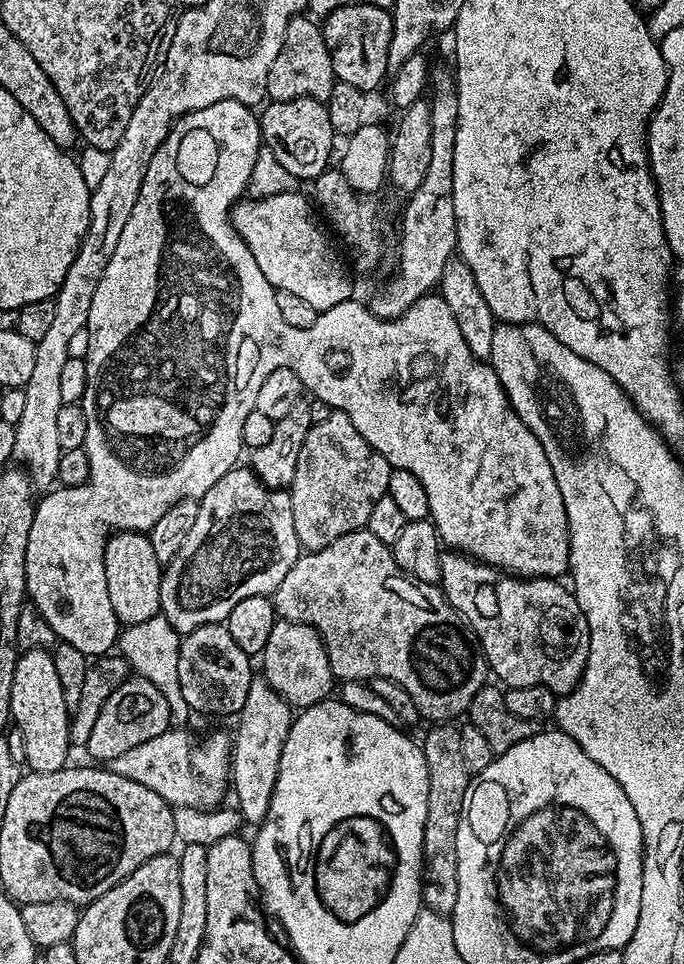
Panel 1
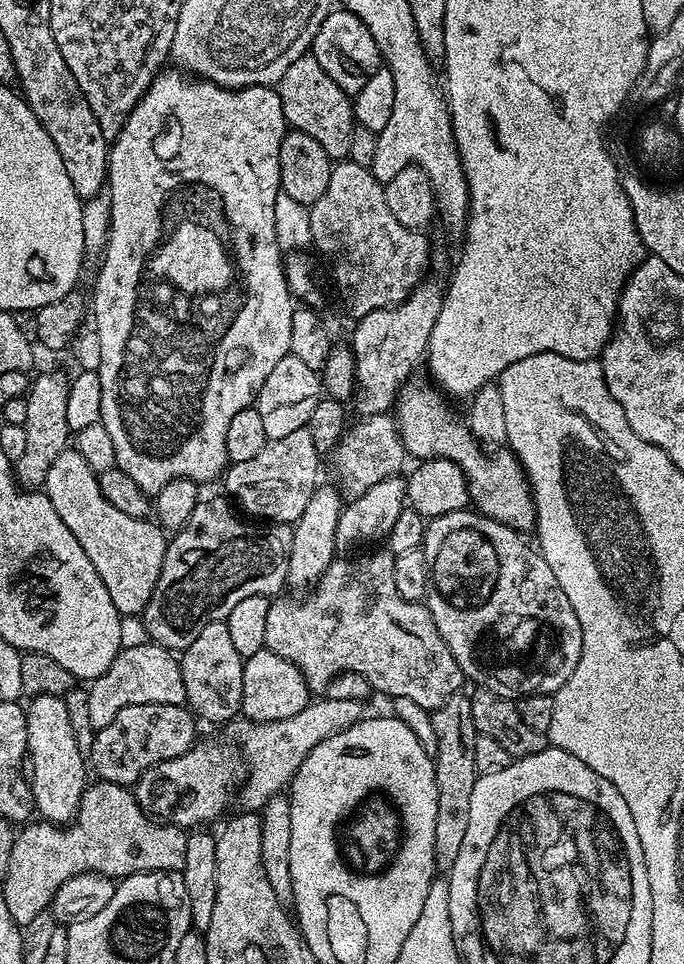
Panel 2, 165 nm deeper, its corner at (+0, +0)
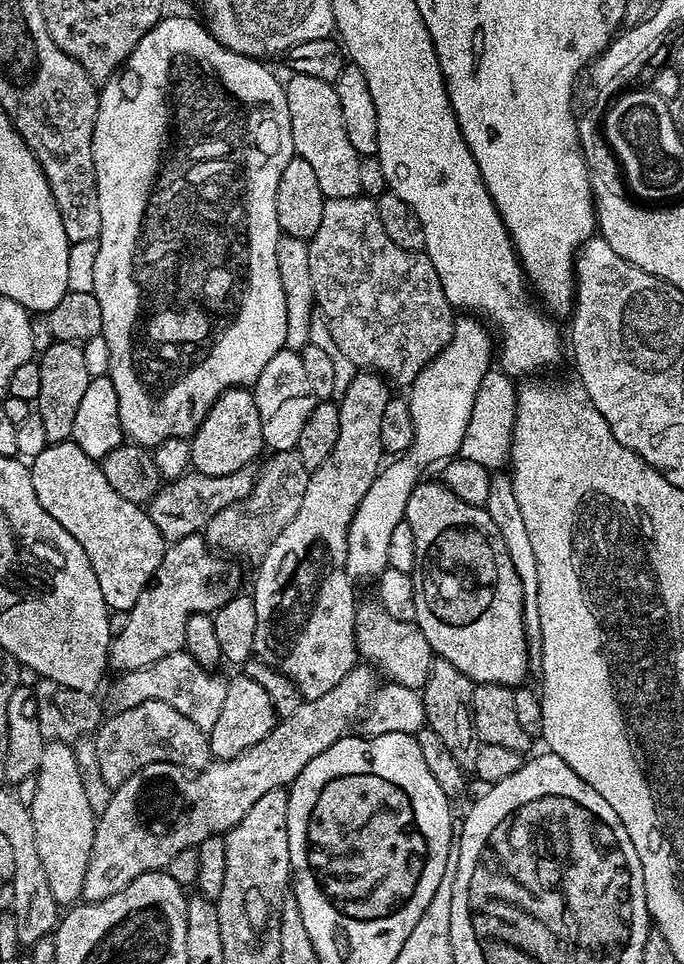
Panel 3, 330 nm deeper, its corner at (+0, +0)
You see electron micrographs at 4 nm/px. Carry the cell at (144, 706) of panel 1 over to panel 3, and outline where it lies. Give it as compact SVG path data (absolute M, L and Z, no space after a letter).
M162 701L143 702L128 710L111 713L96 729L94 739L102 778L106 778L113 790L147 764L176 764L185 770L199 770L213 759L208 733L174 710L174 706Z

